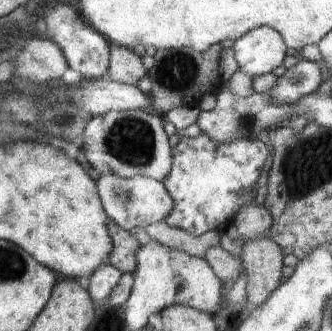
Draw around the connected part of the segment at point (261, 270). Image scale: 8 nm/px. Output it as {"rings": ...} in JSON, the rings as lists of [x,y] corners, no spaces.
{"rings":[[[268,232],[244,242],[241,258],[247,272],[246,299],[250,308],[261,306],[281,284],[284,255]]]}

